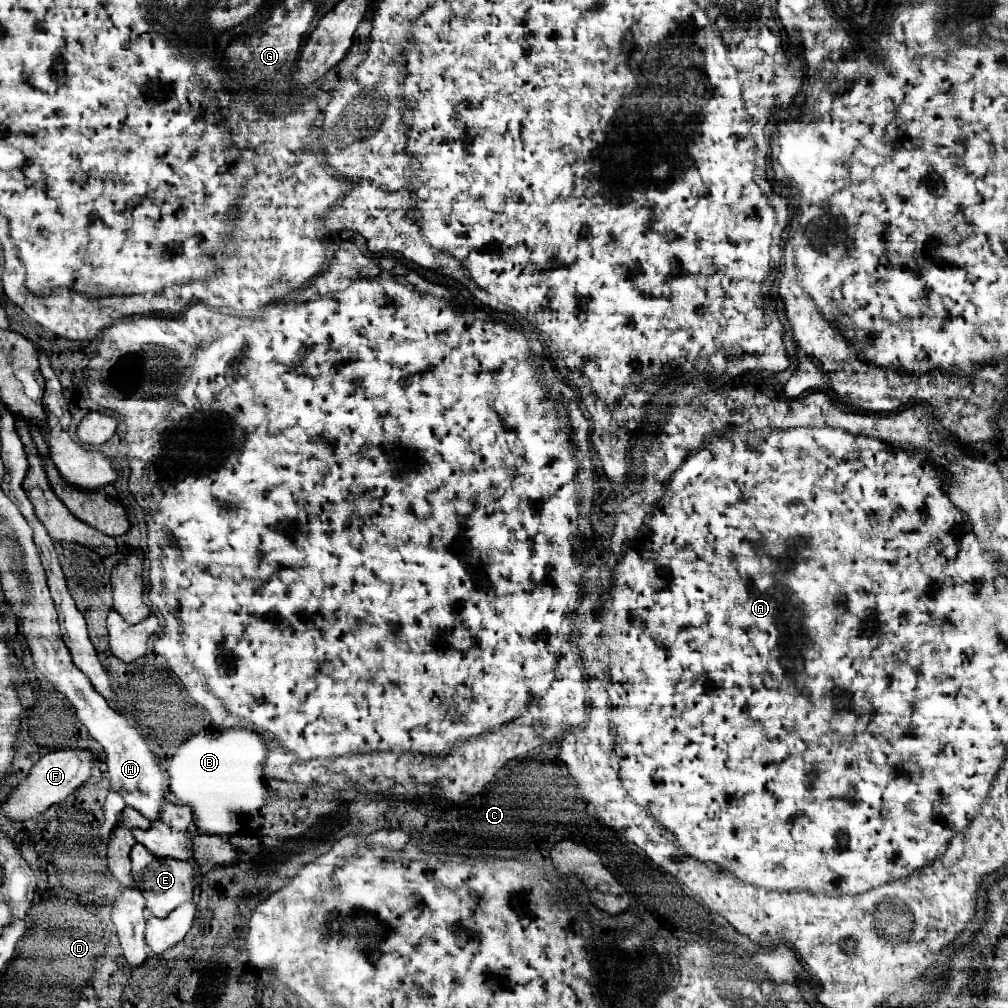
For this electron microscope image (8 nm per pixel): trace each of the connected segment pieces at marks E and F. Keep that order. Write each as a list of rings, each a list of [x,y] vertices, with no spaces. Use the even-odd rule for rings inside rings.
[[[136,843],[136,847],[132,847],[130,861],[132,861],[132,875],[136,881],[136,887],[144,895],[146,907],[150,909],[152,915],[166,917],[178,905],[192,901],[194,889],[198,887],[198,877],[190,863],[178,863],[176,859],[158,859],[150,851],[146,851],[146,847],[142,847],[140,843]]]
[[[60,749],[44,755],[32,769],[30,775],[18,785],[14,793],[8,795],[2,809],[12,821],[26,821],[38,813],[44,813],[50,805],[64,801],[70,793],[74,793],[80,785],[84,785],[92,773],[96,757],[86,749]]]

